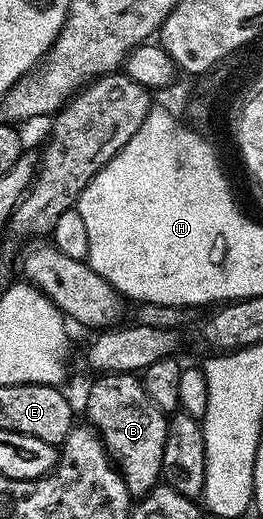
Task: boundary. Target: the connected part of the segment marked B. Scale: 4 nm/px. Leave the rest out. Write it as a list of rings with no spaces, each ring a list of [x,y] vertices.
[[[111,373],[98,376],[96,380],[89,389],[89,402],[85,405],[89,412],[88,424],[96,429],[113,464],[121,470],[121,477],[127,483],[131,496],[134,499],[146,497],[163,481],[161,468],[169,417],[159,407],[155,407],[140,376]]]

